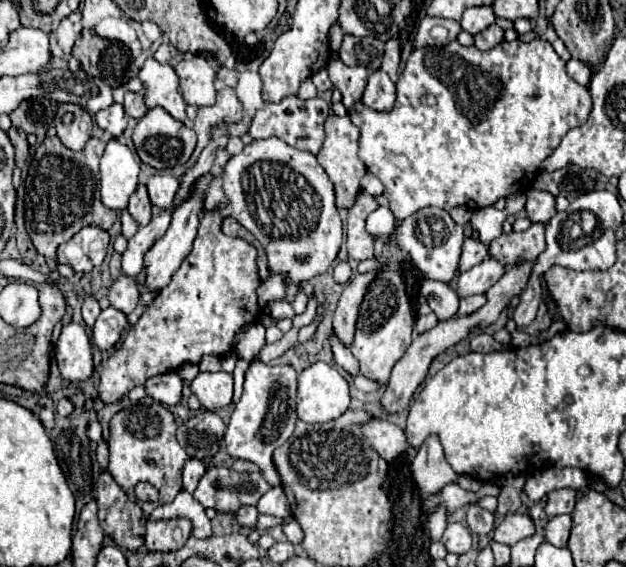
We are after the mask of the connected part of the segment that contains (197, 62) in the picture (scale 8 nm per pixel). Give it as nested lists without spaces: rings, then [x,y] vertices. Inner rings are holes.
[[[191,55],[177,63],[175,67],[183,91],[183,99],[189,105],[213,105],[215,101],[215,69],[213,65],[201,57]]]

